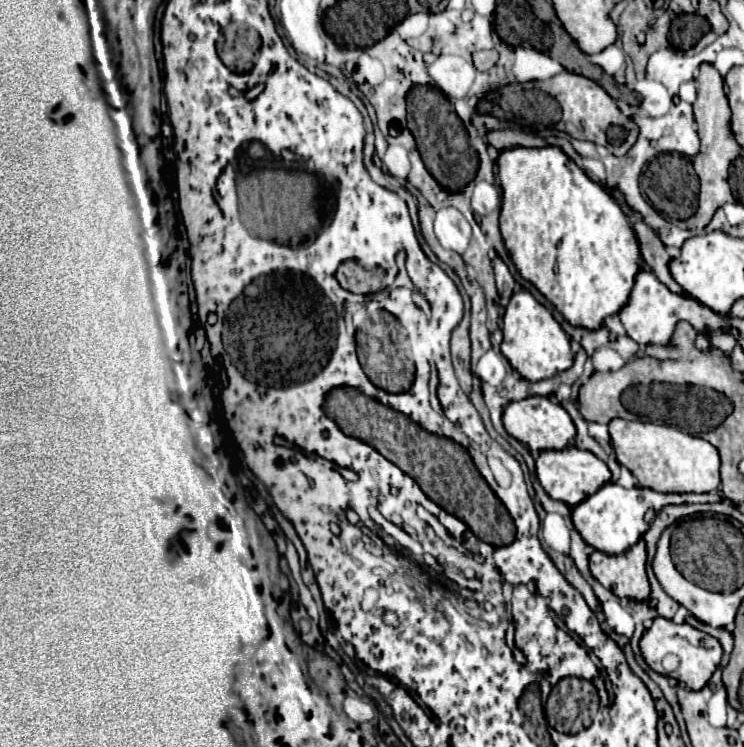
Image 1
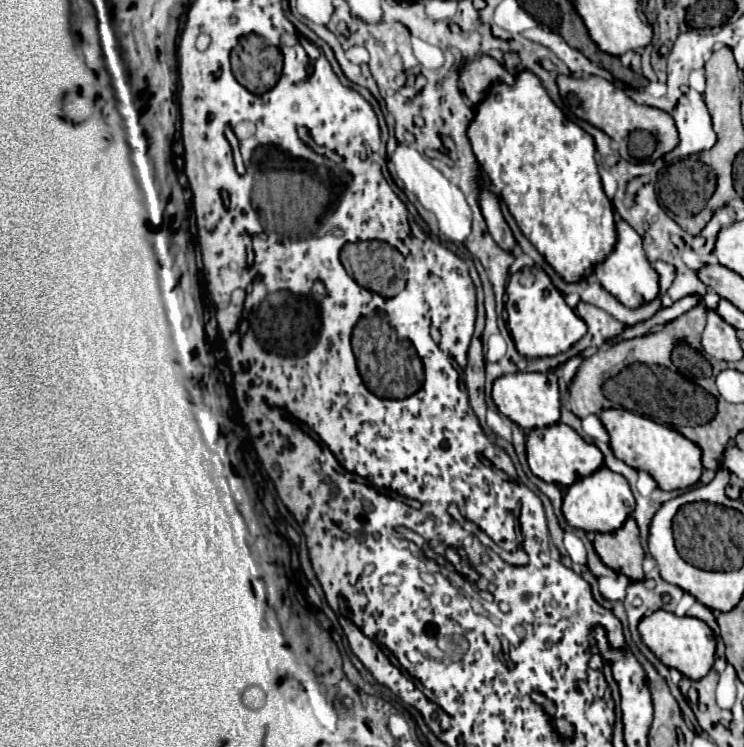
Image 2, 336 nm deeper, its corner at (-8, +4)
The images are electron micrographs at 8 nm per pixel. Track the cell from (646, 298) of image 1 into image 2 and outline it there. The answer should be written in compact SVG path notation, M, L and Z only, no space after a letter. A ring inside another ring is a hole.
M618 222L616 230L618 230L616 248L604 262L596 266L594 278L604 286L604 290L608 290L614 298L618 298L618 302L624 304L626 308L640 308L642 304L652 302L656 296L660 296L658 272L652 268L652 264L646 258L640 234L628 222Z

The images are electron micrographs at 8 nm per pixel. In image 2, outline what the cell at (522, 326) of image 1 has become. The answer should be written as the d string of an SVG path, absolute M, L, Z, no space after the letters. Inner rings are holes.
M532 266L512 274L506 298L510 334L514 338L516 350L526 358L558 356L570 350L586 334L584 320L564 302L564 296L554 288L542 268Z

